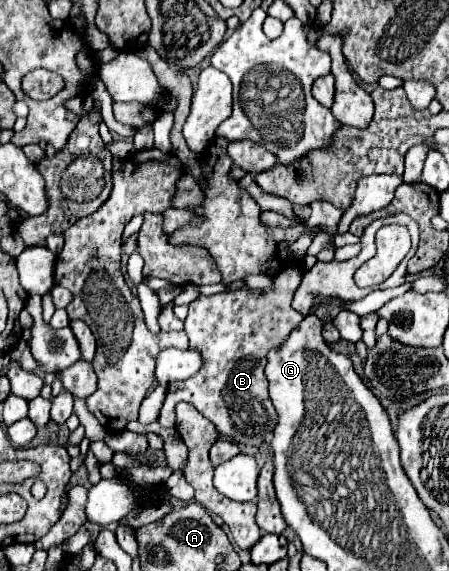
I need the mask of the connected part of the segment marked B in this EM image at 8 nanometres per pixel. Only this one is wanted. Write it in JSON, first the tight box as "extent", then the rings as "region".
{"extent":[159,268,303,448],"region":[[[285,268],[275,278],[275,290],[253,290],[251,292],[247,288],[239,288],[239,290],[215,294],[215,296],[197,296],[189,304],[189,314],[185,318],[185,332],[189,336],[191,348],[193,346],[201,348],[205,364],[195,376],[181,380],[179,384],[171,384],[171,388],[167,390],[165,404],[159,412],[161,426],[165,426],[165,428],[171,426],[171,404],[185,400],[185,402],[191,402],[209,422],[213,422],[217,432],[225,440],[259,448],[261,444],[265,444],[273,438],[273,428],[277,424],[277,410],[275,410],[275,406],[269,398],[269,392],[267,392],[267,384],[269,384],[267,376],[265,376],[267,352],[271,348],[283,344],[289,338],[291,330],[297,328],[299,322],[303,320],[303,314],[299,314],[297,310],[291,308],[293,292],[299,288],[301,278],[303,278],[303,274],[299,272],[299,268]]]}

